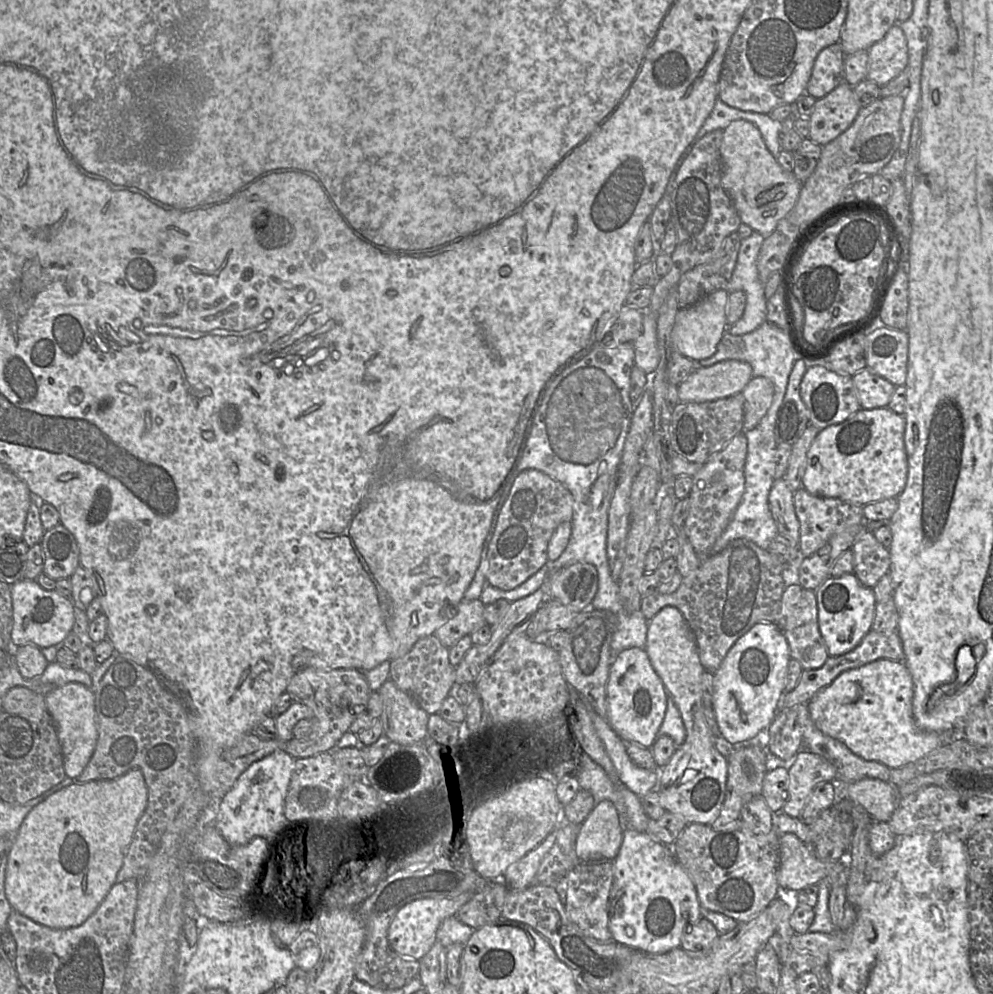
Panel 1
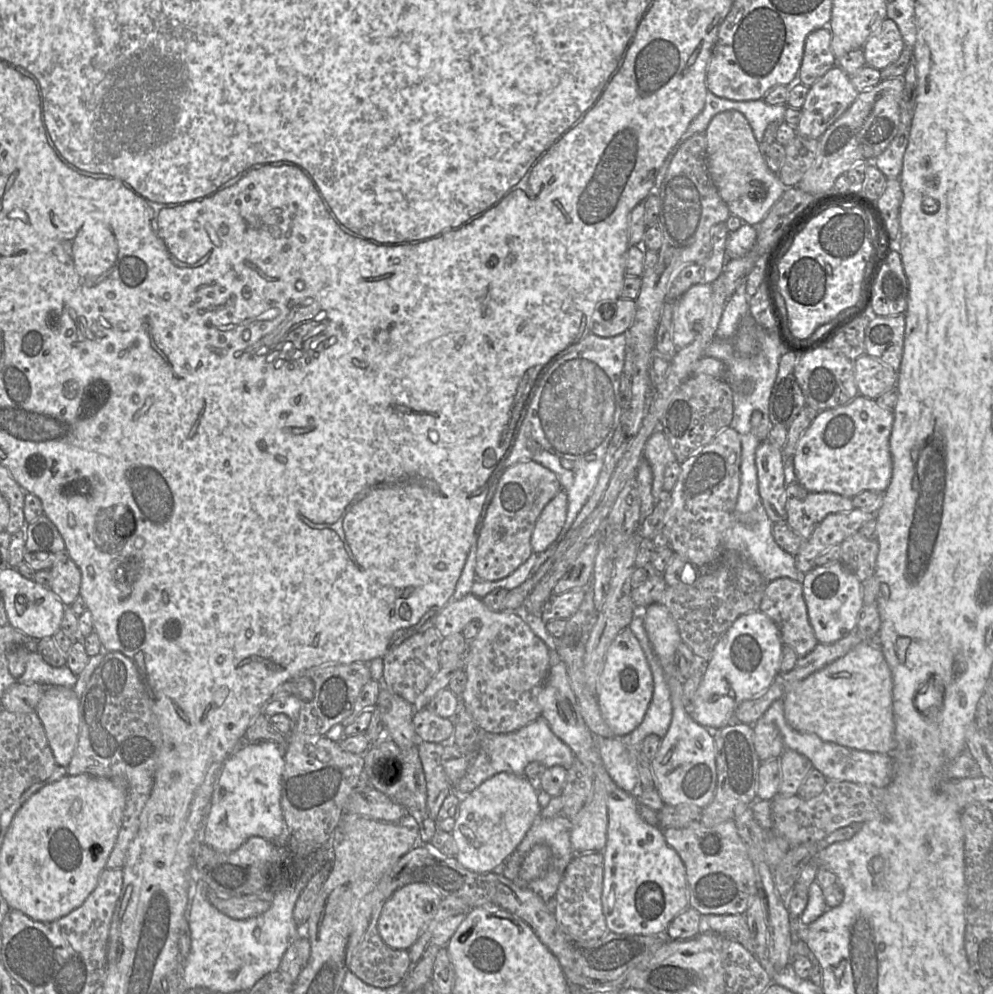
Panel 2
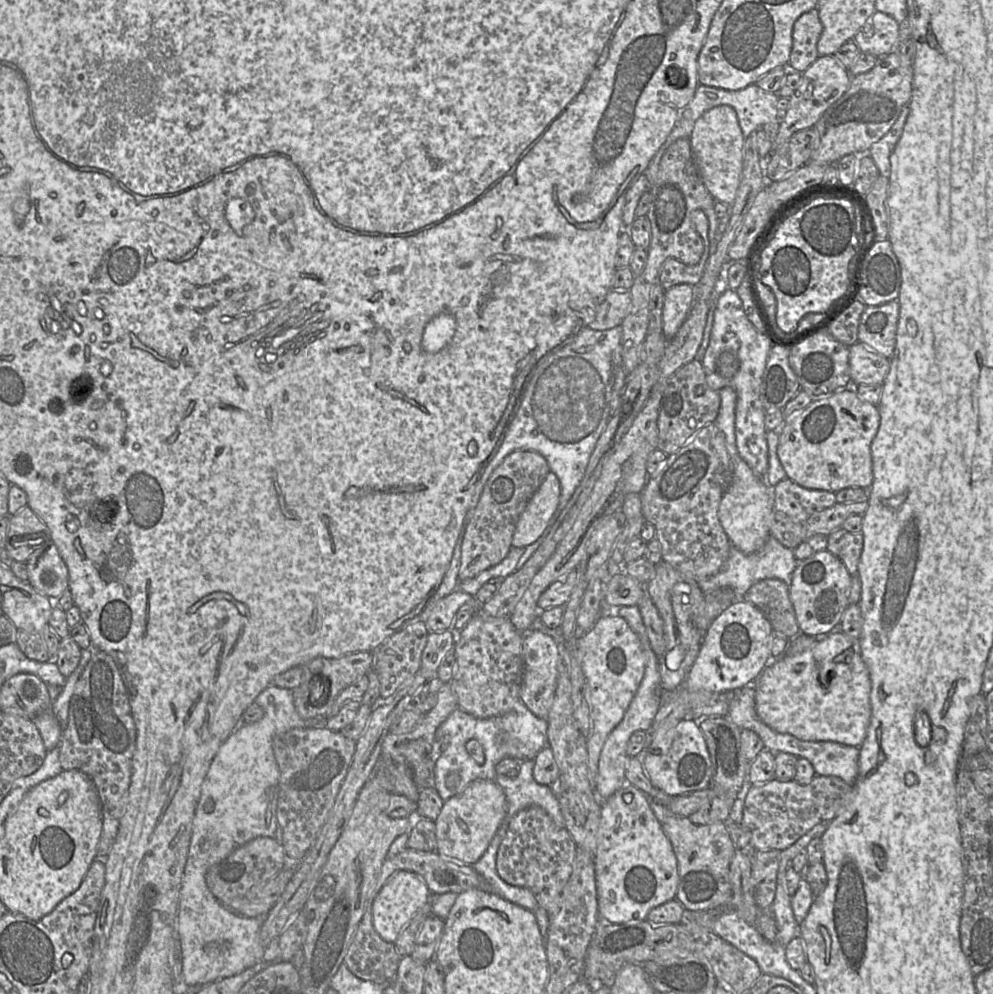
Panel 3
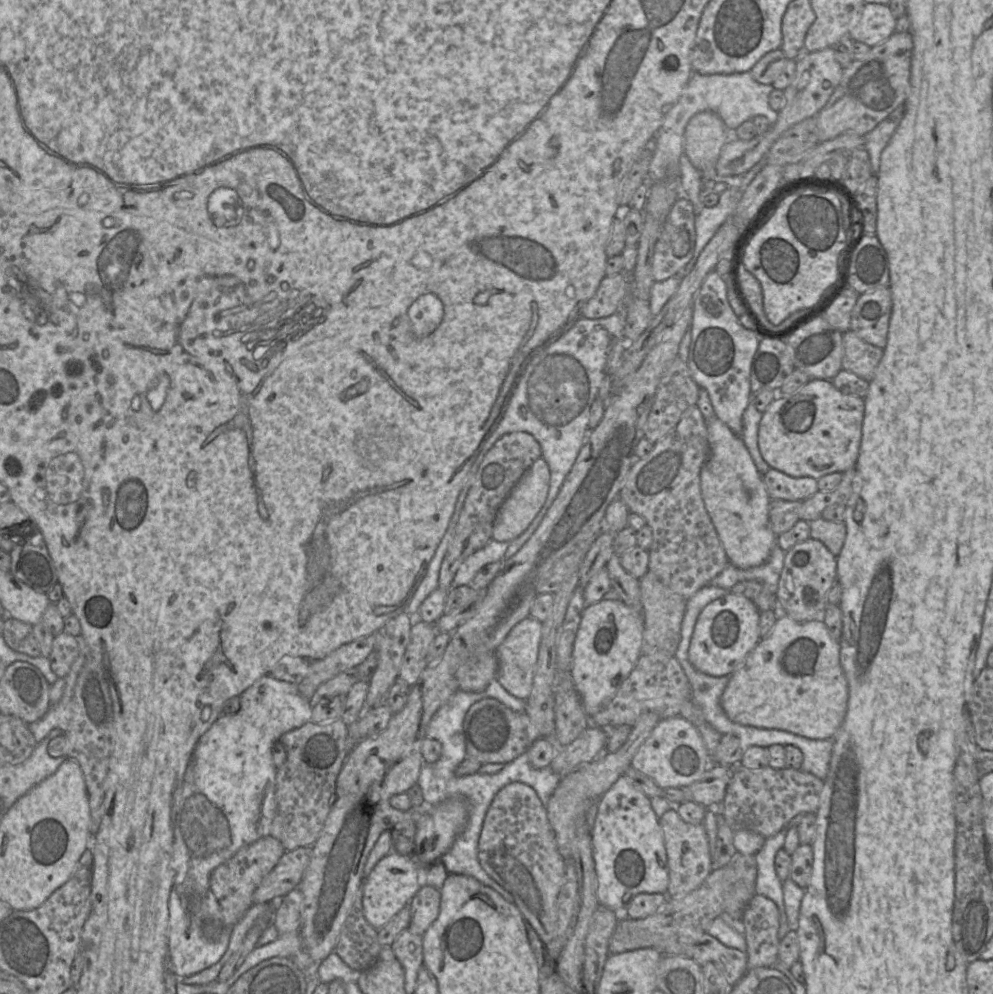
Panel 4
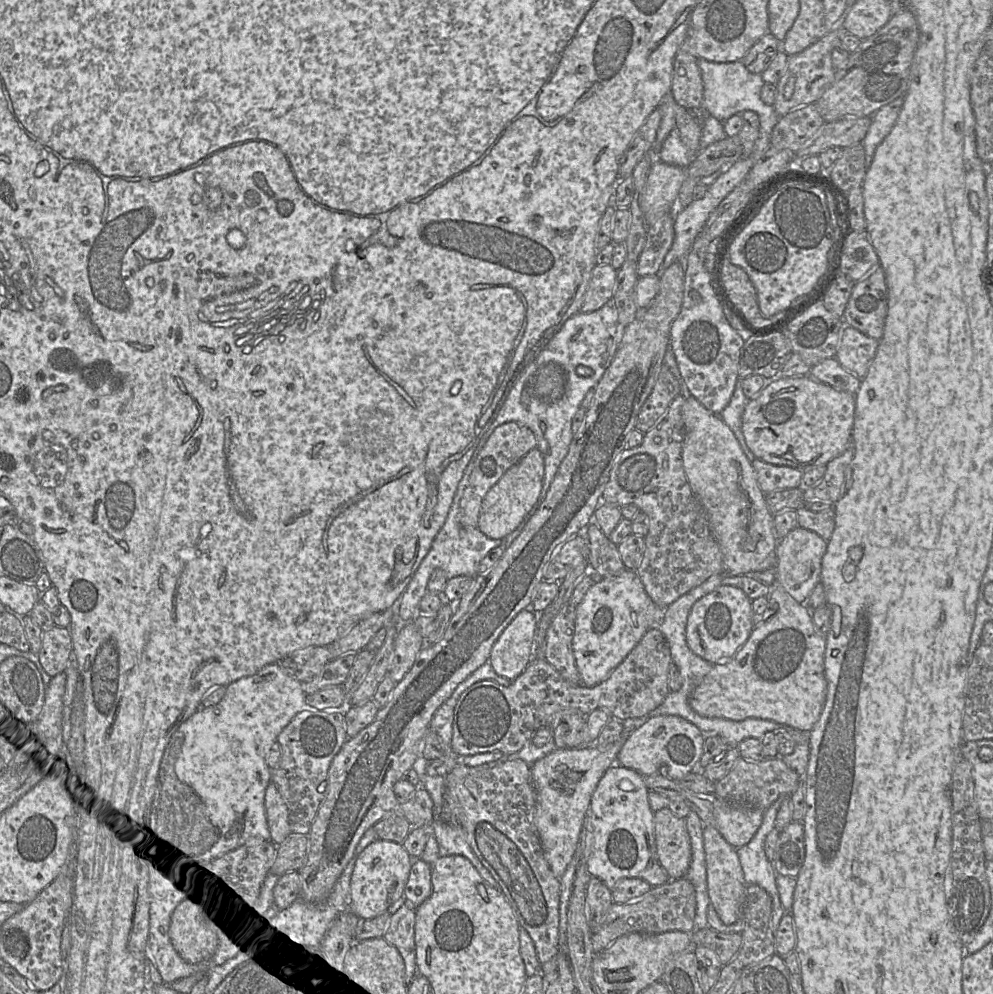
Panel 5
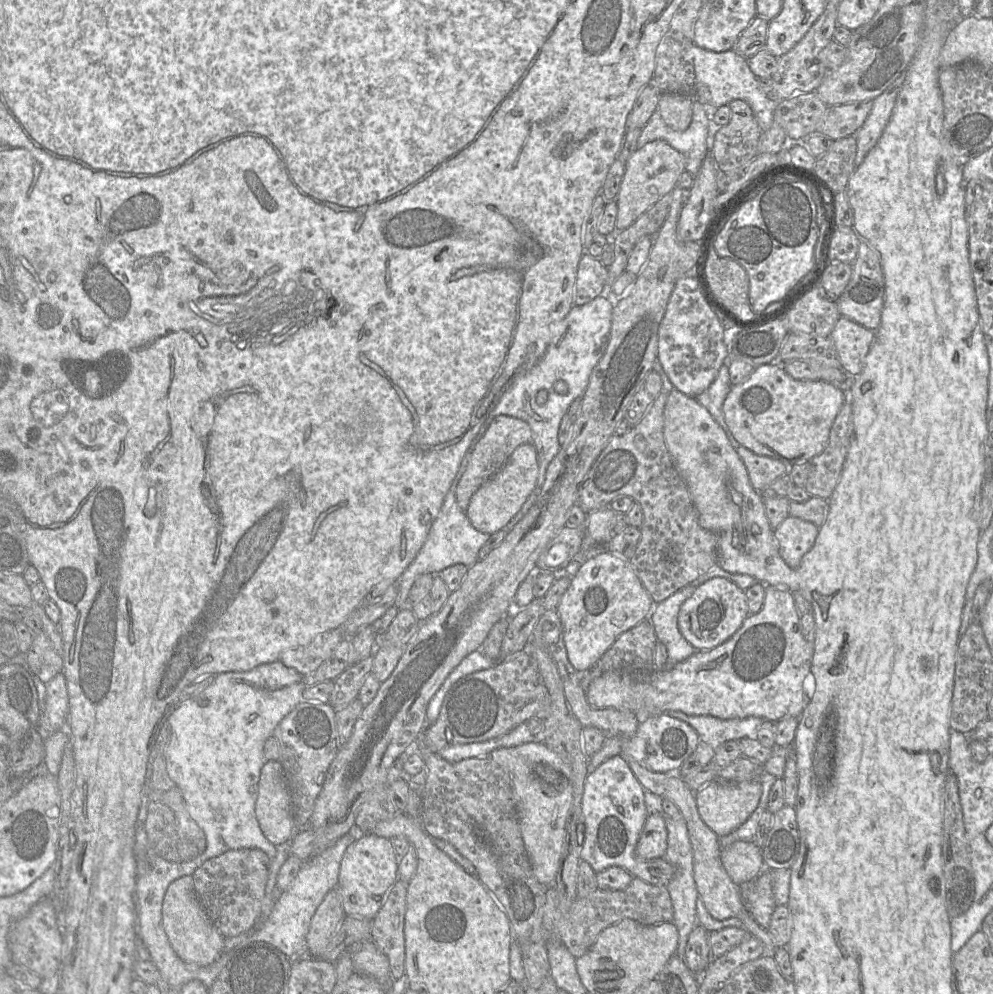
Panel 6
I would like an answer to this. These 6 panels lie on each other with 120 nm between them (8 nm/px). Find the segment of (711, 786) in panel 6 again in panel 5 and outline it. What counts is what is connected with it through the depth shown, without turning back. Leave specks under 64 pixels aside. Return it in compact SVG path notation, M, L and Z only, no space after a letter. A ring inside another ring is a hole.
M714 799L714 827L735 849L740 848L754 837L759 829L764 811L732 805Z

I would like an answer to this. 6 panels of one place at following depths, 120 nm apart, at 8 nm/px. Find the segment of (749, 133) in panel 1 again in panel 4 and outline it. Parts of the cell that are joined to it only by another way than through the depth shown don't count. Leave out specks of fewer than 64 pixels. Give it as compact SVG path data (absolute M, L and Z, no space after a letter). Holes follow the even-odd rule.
M712 111L694 115L684 134L684 152L704 181L717 178L715 166L722 147L738 140L735 130L729 129L723 120Z

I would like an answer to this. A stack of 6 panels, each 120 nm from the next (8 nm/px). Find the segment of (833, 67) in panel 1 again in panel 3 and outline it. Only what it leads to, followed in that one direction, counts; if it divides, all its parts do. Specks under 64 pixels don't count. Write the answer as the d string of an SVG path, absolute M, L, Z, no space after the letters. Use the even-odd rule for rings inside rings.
M816 9L802 14L794 23L792 49L788 62L789 69L803 73L820 56L817 43L823 25Z

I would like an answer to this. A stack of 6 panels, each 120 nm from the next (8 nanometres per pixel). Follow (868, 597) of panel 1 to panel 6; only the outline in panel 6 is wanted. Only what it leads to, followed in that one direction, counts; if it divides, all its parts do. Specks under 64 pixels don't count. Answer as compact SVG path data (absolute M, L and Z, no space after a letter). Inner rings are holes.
M789 515L778 527L774 529L774 538L779 554L791 568L797 568L804 555L813 547L819 532L819 527L810 521Z

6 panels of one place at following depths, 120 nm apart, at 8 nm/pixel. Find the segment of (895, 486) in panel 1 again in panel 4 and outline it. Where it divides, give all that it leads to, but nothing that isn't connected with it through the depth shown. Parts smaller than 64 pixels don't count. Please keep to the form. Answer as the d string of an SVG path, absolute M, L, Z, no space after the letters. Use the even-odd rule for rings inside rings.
M811 379L790 397L778 396L762 414L758 445L771 468L792 477L816 480L856 466L865 415L863 398L837 389L831 381Z

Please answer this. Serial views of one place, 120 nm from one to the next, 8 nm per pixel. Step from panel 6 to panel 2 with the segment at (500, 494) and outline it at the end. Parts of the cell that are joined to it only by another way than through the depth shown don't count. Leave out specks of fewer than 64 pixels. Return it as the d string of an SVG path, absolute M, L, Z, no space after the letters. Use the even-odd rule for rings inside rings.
M561 490L541 512L532 536L533 553L540 554L554 544L565 525L567 518L567 495Z

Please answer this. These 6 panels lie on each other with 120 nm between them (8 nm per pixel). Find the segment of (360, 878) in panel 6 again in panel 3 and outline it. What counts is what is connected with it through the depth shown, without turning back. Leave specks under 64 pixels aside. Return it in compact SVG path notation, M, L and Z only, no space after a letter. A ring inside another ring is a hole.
M409 871L392 874L376 895L372 905L373 927L388 943L395 943L401 929L427 903L433 894L419 876Z

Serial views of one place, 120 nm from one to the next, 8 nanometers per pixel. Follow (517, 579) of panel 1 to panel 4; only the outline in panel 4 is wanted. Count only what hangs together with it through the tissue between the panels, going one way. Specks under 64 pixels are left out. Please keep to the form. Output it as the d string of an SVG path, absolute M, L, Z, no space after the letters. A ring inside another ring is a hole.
M522 431L502 436L485 452L472 478L453 539L442 560L438 589L449 590L460 564L493 540L493 525L500 506L527 469L541 457L542 450L538 441L531 434Z

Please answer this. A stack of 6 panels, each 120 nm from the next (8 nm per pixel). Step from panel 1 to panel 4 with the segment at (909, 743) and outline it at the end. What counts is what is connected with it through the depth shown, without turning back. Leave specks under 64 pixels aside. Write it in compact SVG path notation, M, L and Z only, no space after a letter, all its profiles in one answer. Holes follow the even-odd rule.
M779 612L770 632L729 675L720 703L729 719L743 725L833 740L848 703L839 641L832 638L823 620L797 622Z

